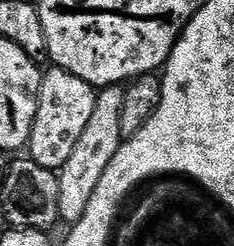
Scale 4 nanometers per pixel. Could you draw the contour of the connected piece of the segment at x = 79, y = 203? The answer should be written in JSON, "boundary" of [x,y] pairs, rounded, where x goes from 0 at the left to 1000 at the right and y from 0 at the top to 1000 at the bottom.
{"boundary":[[[470,346],[462,362],[427,362],[406,382],[406,431],[346,565],[312,593],[291,654],[244,695],[244,841],[252,894],[291,919],[325,915],[363,874],[363,841],[380,841],[380,809],[397,809],[397,776],[415,776],[415,744],[432,744],[432,711],[483,663],[483,630],[521,598],[530,557],[517,549],[517,435],[534,419],[526,346]]]}

